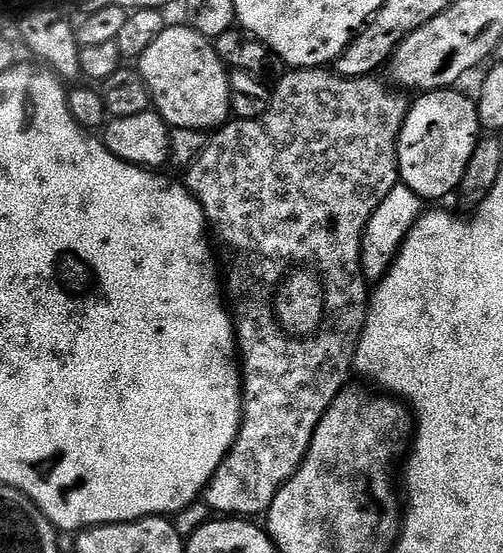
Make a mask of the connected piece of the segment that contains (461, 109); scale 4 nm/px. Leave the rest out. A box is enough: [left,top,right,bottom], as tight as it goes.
[399,88,481,199]

